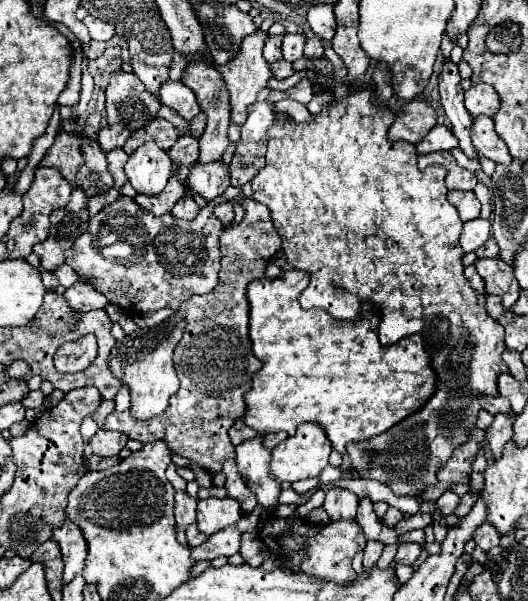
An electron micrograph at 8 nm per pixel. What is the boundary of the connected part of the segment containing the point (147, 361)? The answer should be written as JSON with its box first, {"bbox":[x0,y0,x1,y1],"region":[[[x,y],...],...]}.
{"bbox":[110,311,184,419],"region":[[[174,311],[160,325],[152,329],[136,329],[132,335],[126,335],[122,341],[116,343],[114,351],[110,353],[110,367],[114,375],[118,375],[118,379],[130,387],[130,411],[136,419],[150,419],[154,415],[160,415],[168,407],[168,399],[178,391],[180,383],[172,363],[172,353],[178,341],[182,339],[184,327],[184,317],[178,311]]]}

